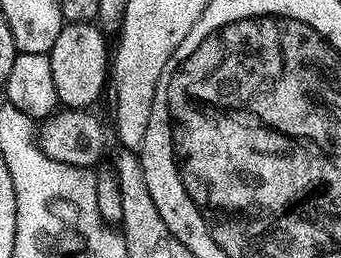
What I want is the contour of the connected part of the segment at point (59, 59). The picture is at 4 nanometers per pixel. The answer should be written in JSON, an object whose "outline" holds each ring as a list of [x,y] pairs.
{"outline":[[[96,23],[65,24],[59,30],[59,38],[55,38],[55,46],[47,53],[55,78],[57,103],[66,109],[92,109],[104,86],[106,89],[111,76],[111,48],[105,45],[105,36],[100,30]]]}

